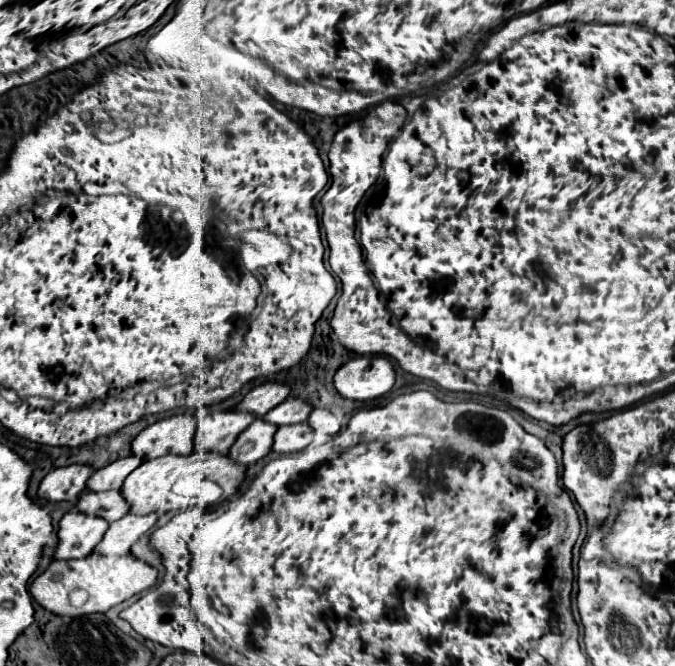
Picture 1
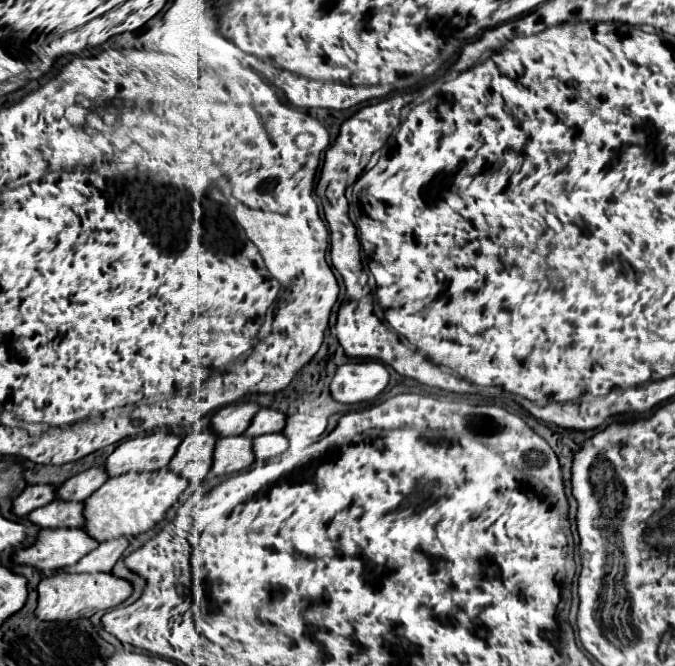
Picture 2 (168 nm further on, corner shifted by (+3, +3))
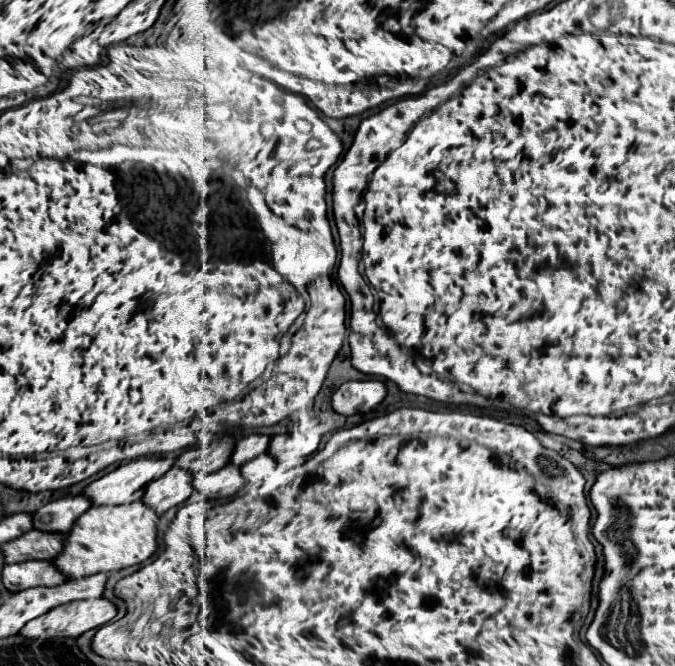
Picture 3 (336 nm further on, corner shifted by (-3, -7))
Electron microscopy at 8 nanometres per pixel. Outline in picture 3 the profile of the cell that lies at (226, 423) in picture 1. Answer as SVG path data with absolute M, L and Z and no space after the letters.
M170 468L168 474L150 482L150 486L146 488L140 502L144 506L148 506L150 510L154 510L156 516L162 516L166 510L170 510L190 498L190 494L194 490L190 480L192 480L190 472L182 472L180 468Z

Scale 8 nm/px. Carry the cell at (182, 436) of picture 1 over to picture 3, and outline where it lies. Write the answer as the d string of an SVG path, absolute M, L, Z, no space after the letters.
M138 458L130 460L106 476L94 480L82 492L92 506L120 506L136 502L150 480L164 476L172 468L172 458Z

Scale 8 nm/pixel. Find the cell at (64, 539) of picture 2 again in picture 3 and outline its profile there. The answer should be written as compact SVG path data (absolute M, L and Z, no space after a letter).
M28 560L22 564L6 564L2 570L2 586L10 592L20 592L36 586L58 586L66 578L44 560Z

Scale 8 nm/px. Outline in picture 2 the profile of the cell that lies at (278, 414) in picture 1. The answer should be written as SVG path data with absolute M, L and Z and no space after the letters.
M260 408L244 434L256 438L260 434L282 432L284 426L286 426L286 414L282 414L280 410L274 410L274 408Z

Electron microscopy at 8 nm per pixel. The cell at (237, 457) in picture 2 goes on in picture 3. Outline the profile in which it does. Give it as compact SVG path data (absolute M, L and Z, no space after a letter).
M224 466L218 472L212 472L208 476L194 474L192 478L194 490L198 490L206 500L218 500L218 498L228 498L236 494L244 486L244 478L240 476L238 466Z

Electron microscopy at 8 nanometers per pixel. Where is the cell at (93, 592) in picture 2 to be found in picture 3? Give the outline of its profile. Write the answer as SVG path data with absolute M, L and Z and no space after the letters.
M106 598L82 600L78 604L64 604L46 612L46 616L30 620L20 636L30 640L50 640L50 638L78 638L80 634L110 622L116 616L116 606Z

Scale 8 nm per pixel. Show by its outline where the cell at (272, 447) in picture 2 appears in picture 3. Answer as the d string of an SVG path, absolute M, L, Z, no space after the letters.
M262 454L262 456L258 456L258 458L254 458L254 460L246 462L246 464L242 464L240 472L242 472L242 478L246 482L256 482L258 478L268 476L274 468L276 468L276 460L270 458L268 454Z

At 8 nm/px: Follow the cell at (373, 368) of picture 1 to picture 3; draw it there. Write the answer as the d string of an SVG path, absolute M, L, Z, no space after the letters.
M380 380L344 382L332 396L332 408L338 414L366 414L386 396L386 386Z

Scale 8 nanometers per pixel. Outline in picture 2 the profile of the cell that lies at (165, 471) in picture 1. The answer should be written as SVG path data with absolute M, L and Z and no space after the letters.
M160 468L154 472L128 472L120 476L108 478L92 498L86 500L86 530L98 542L116 538L116 536L136 536L140 532L150 530L156 522L160 522L170 506L174 506L184 490L190 486L190 480L184 476Z

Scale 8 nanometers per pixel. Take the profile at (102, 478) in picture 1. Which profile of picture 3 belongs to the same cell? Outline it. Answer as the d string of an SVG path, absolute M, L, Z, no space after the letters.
M74 496L74 498L58 498L54 502L44 504L32 514L32 526L40 532L68 532L78 516L82 516L92 504L90 500L84 500L86 496Z

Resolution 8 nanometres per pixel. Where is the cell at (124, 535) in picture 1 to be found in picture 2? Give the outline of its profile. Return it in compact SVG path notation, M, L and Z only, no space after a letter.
M118 536L112 540L104 540L94 548L90 554L86 554L76 566L64 568L64 572L108 572L124 552L124 548L130 544L130 538Z

